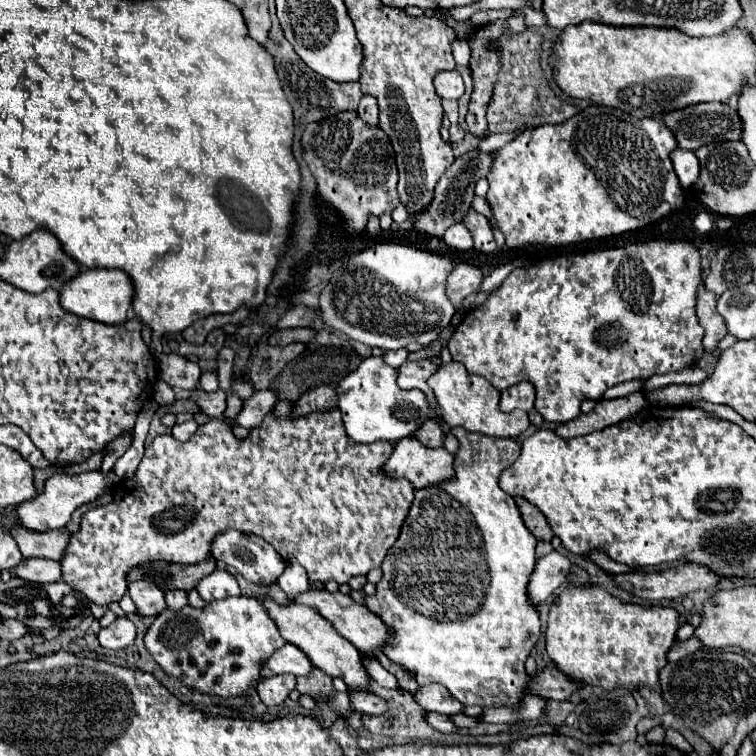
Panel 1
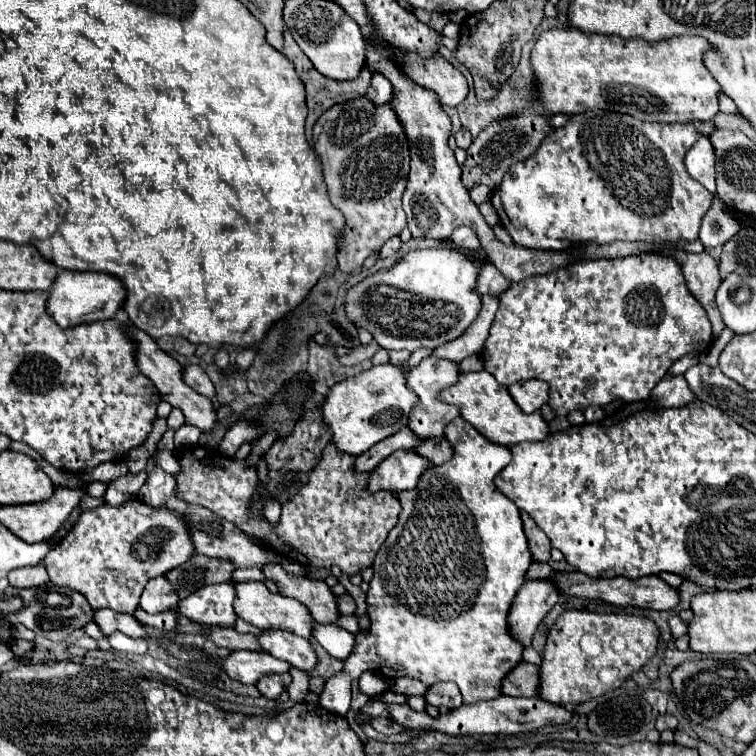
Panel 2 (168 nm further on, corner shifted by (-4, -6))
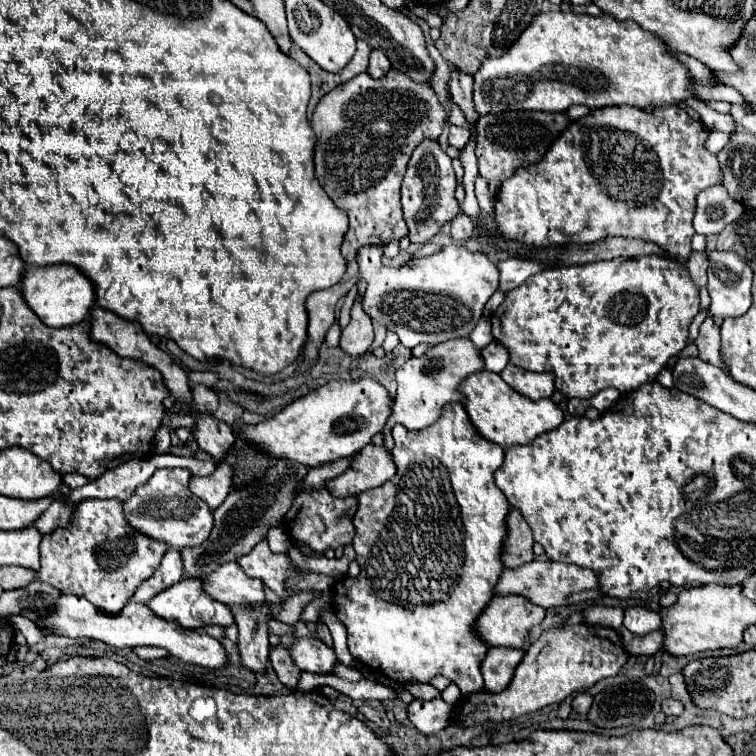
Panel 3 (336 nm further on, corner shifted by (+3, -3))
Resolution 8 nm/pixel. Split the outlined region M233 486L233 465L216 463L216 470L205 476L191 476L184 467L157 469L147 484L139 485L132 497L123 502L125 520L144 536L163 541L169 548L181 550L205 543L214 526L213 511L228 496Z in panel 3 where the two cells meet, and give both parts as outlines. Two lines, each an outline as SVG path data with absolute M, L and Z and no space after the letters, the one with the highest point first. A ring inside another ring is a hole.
M224 461L216 463L216 470L212 474L191 476L189 480L190 491L202 501L207 502L212 512L224 503L232 486L233 465Z
M186 467L157 469L147 484L139 485L132 497L123 502L125 520L140 534L163 541L174 550L202 545L212 534L214 516L207 502L190 491L190 479L191 472Z

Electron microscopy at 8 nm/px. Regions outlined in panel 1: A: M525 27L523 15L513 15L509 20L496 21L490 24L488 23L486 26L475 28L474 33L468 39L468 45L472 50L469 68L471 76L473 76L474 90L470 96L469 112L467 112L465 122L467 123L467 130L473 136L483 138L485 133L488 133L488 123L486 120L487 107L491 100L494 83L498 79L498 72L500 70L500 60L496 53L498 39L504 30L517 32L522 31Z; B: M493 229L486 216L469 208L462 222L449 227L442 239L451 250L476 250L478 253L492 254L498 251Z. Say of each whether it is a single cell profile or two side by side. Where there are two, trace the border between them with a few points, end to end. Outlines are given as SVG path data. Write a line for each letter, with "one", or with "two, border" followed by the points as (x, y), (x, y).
A: one
B: two, border (462, 222), (470, 233), (473, 249)

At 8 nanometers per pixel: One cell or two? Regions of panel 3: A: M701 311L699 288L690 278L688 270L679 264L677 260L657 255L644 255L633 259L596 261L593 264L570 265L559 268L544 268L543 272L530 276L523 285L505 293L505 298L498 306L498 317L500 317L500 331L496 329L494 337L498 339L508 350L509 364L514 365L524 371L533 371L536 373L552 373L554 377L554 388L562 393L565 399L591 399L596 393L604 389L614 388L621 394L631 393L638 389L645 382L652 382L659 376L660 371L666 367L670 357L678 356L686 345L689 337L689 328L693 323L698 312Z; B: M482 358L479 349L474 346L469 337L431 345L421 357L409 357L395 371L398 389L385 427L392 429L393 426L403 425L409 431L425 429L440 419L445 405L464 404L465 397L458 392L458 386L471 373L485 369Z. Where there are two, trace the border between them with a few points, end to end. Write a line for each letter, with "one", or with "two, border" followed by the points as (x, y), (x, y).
A: one
B: one

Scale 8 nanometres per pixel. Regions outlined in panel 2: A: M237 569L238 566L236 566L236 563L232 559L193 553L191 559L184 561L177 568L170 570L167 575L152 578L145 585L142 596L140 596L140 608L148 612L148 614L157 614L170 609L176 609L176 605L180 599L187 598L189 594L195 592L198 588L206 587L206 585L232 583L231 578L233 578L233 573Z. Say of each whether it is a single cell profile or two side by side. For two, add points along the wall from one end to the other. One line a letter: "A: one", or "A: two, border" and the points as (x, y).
A: two, border (166, 575), (174, 587), (180, 598)

